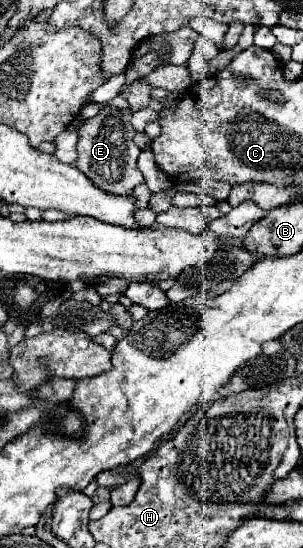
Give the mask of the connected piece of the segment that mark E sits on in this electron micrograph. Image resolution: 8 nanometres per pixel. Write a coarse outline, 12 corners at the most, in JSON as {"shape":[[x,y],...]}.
{"shape":[[128,110],[78,132],[76,168],[114,196],[144,182]]}

